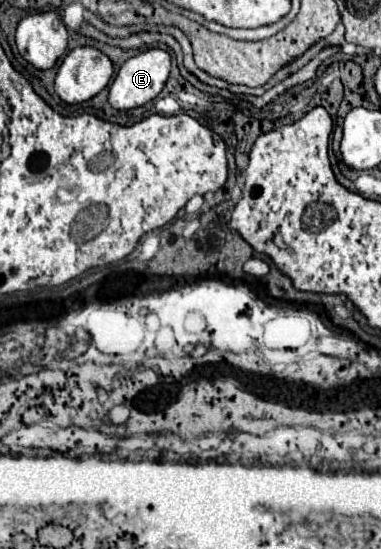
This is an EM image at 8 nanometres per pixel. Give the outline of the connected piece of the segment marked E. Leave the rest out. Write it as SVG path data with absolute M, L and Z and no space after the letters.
M146 49L138 55L134 55L132 59L128 59L120 71L116 73L114 83L110 85L110 93L108 93L108 101L114 109L134 109L134 107L142 107L148 101L152 101L166 85L170 75L170 55L162 49Z

